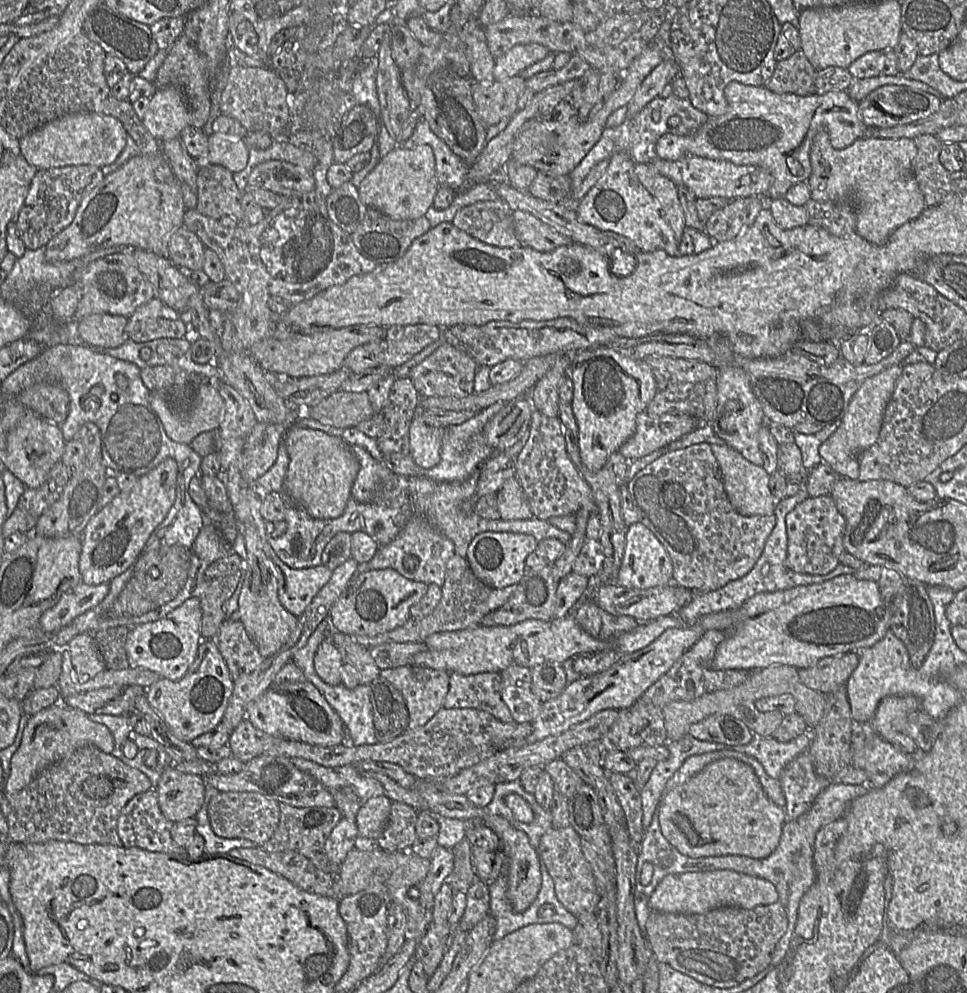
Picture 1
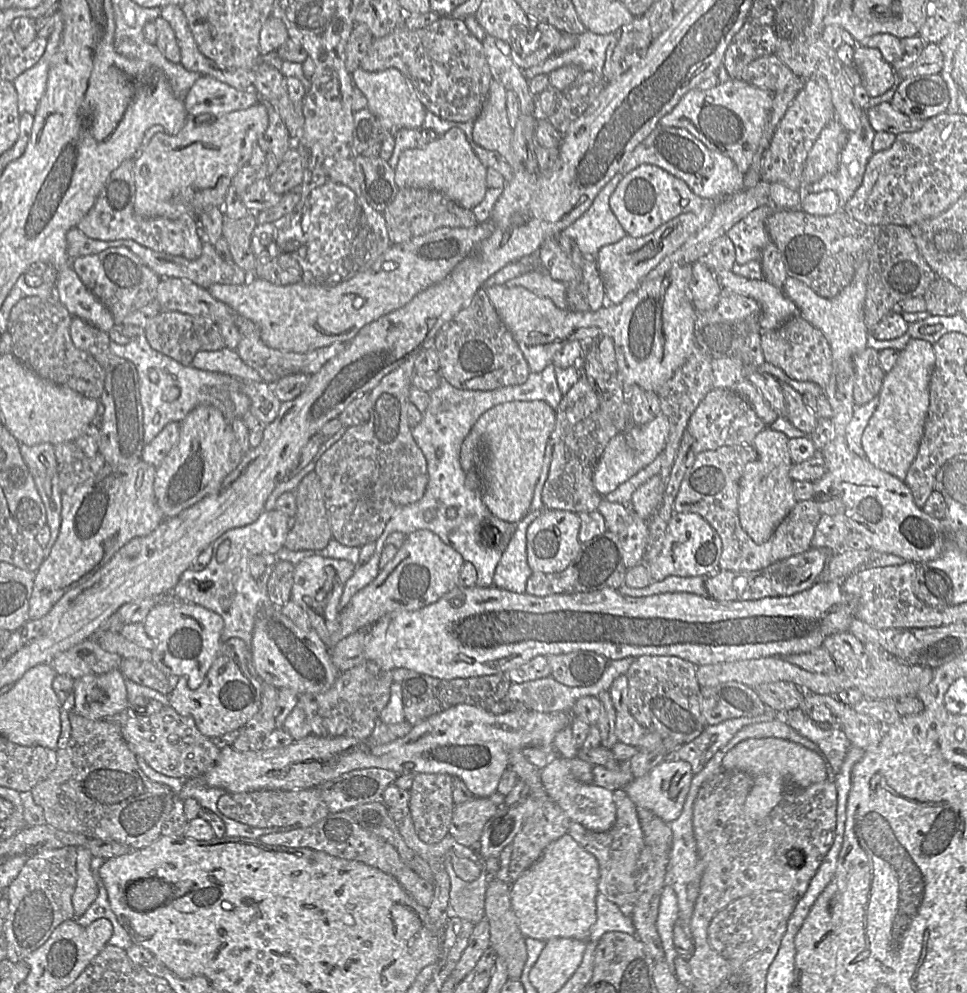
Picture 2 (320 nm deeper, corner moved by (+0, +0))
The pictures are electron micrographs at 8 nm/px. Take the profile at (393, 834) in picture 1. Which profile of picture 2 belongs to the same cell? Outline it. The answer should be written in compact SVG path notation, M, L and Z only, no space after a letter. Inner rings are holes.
M415 774L409 789L409 812L418 838L426 844L444 839L449 832L455 804L452 798L453 779L449 774Z

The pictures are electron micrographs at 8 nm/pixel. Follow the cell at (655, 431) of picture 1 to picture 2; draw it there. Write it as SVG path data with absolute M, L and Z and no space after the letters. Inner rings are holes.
M659 414L646 424L631 425L626 430L617 433L606 446L593 472L593 484L598 493L604 497L651 464L663 452L669 430L667 417Z

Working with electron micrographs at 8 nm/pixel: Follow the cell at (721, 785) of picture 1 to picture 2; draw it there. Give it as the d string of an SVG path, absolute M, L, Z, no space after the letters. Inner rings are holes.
M776 737L752 738L738 743L723 758L721 769L739 770L752 777L753 787L745 801L745 812L754 819L763 819L779 807L786 788L804 788L832 780L836 775L819 752L797 742Z

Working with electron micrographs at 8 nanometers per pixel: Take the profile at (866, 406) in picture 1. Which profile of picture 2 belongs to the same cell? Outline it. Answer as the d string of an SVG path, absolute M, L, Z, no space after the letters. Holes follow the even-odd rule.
M923 339L911 340L900 351L893 369L885 374L877 396L877 407L861 437L865 458L876 468L900 480L905 479L923 436L929 407L929 383L934 366L933 344Z

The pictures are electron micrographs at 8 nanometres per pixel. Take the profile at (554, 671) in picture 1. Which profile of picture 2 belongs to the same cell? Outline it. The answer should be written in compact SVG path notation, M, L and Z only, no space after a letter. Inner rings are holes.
M578 650L547 656L550 676L569 687L584 687L595 683L603 674L609 660L593 651Z

